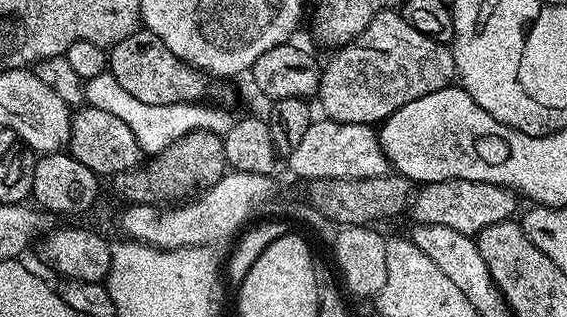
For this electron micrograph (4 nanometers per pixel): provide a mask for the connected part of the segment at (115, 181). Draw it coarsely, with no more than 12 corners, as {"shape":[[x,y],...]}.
{"shape":[[189,133],[110,176],[124,204],[171,205],[228,170],[222,138]]}

